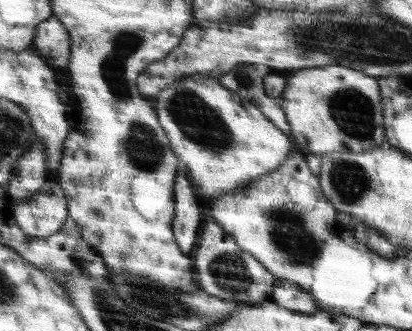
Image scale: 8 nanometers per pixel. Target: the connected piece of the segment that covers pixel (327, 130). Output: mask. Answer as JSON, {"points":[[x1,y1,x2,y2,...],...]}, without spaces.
{"points":[[323,66,293,72,293,74,289,74,289,76,287,76,287,82,289,84,287,85,286,92,282,94,279,103,291,128,291,136,295,139,297,146,299,146,302,152,308,152,315,155,343,151,351,151,355,153,357,151,363,152,373,150,375,147,386,143,386,127,384,126,385,116,382,114,382,110,385,107,383,106,381,87,378,85,377,77,365,74,363,71,355,70,354,67]]}

